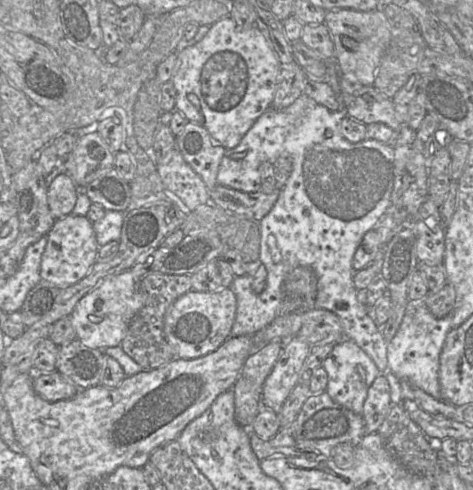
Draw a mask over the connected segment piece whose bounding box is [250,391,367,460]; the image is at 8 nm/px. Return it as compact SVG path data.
M326 391L313 393L304 402L295 420L269 440L250 432L252 450L259 458L298 456L309 460L322 460L331 456L333 448L340 443L357 446L366 435L364 418L334 402Z

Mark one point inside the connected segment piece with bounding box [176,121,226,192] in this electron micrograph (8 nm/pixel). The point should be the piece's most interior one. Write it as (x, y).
(199, 149)

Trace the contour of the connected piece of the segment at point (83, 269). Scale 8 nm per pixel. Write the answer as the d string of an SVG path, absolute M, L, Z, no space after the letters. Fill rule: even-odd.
M70 214L57 219L47 235L47 244L41 257L40 276L58 287L67 287L82 280L97 262L99 245L93 222L88 217Z

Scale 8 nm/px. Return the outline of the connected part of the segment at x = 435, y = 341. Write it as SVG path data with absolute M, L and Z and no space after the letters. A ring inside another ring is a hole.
M408 300L408 310L401 325L392 340L387 343L389 370L400 380L422 389L436 399L440 399L440 355L446 337L452 329L451 314L438 319L430 313L422 301L411 303Z

